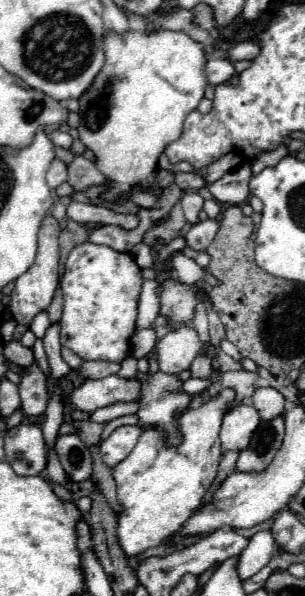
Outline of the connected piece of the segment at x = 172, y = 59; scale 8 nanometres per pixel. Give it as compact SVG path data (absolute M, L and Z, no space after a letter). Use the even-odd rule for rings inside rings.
M144 28L144 30L126 30L122 34L108 32L104 36L104 54L106 62L90 88L78 98L80 102L80 140L88 150L96 154L98 170L112 180L112 186L106 194L108 200L126 196L134 186L140 188L158 188L156 170L158 156L164 148L180 138L184 118L188 112L196 110L198 102L204 96L206 80L206 44L196 42L184 30L164 30L164 28Z

